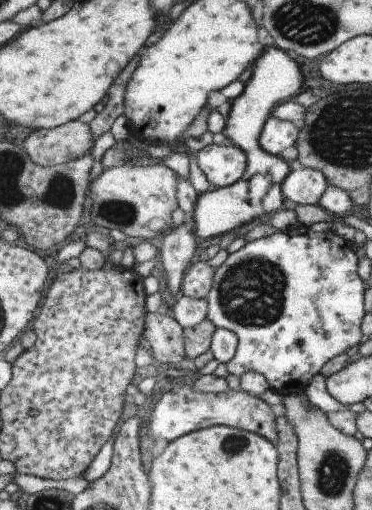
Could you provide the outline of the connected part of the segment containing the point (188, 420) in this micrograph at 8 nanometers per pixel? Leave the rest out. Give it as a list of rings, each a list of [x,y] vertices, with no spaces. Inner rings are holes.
[[[185,385],[167,391],[158,400],[150,416],[148,430],[149,438],[160,440],[162,446],[169,444],[176,438],[193,431],[206,429],[217,425],[229,425],[268,438],[276,445],[280,441],[278,431],[278,410],[258,396],[243,390],[226,393],[204,393],[194,389],[194,386]]]

